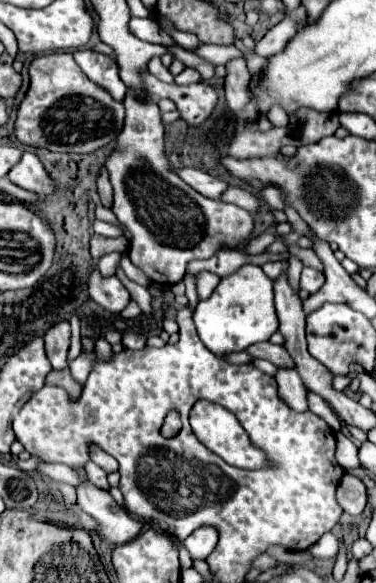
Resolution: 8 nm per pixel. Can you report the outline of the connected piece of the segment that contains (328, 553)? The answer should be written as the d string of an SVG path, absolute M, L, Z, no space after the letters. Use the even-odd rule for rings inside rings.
M325 533L311 549L307 549L309 553L313 553L315 557L335 557L337 555L337 537L333 533Z

